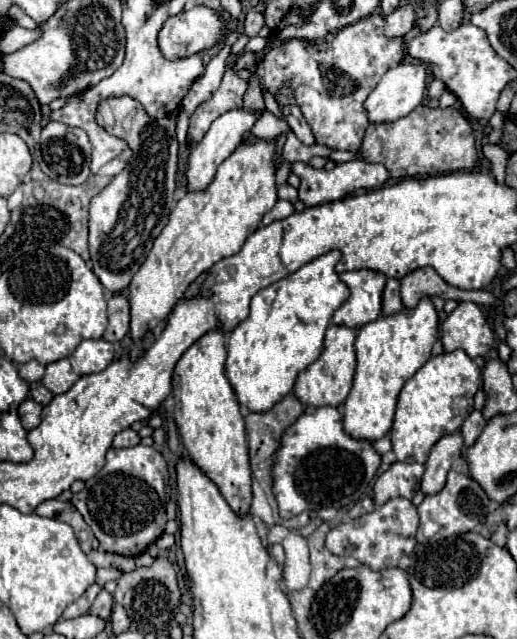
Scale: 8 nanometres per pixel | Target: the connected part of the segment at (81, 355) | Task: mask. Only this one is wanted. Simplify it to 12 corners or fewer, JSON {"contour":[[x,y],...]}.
{"contour":[[83,340],[71,354],[75,374],[97,374],[115,356],[111,342]]}

